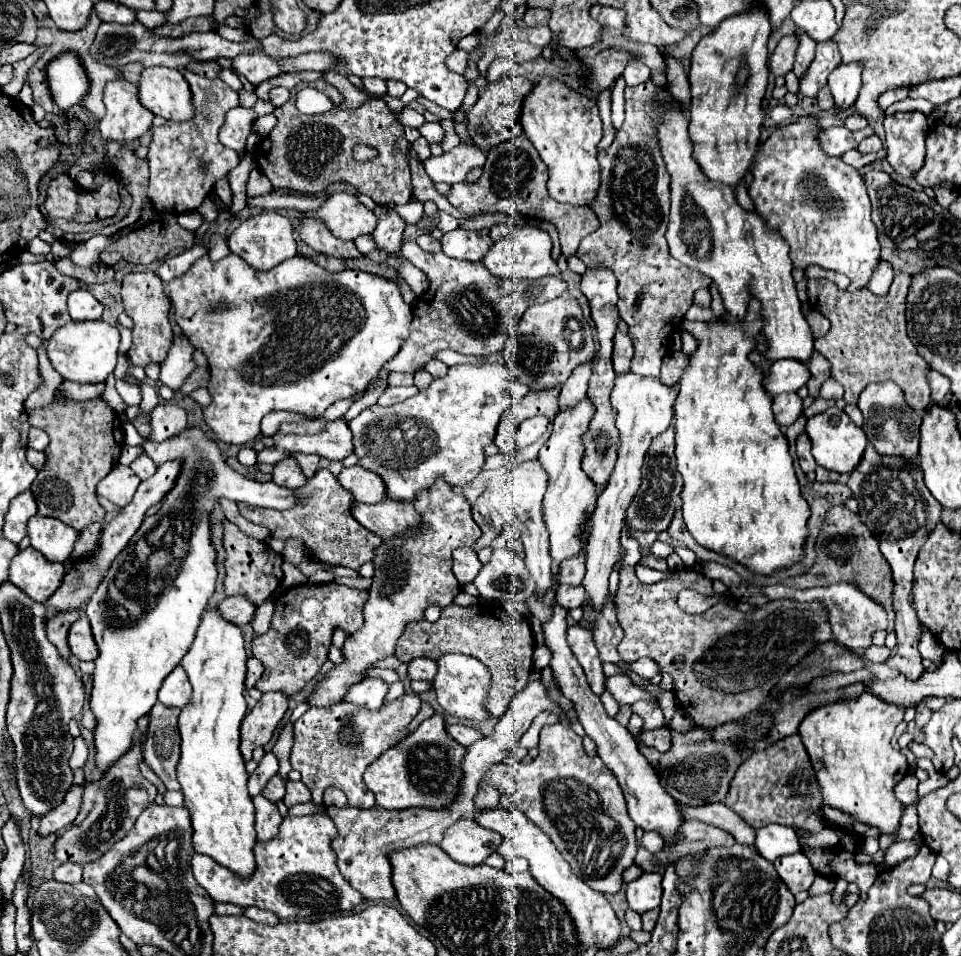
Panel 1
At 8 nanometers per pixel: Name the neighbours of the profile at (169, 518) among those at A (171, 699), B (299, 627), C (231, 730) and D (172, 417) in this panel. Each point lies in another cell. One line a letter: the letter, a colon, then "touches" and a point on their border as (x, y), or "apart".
A: touches (163, 681)
B: apart
C: touches (193, 638)
D: touches (167, 438)

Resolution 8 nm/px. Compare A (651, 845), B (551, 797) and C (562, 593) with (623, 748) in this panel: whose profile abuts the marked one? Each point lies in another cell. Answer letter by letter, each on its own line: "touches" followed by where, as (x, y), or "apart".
A: touches (658, 834)
B: touches (620, 789)
C: touches (561, 606)

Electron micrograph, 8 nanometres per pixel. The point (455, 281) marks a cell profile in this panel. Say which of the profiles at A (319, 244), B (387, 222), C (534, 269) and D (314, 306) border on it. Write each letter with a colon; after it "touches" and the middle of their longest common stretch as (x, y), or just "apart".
A: apart
B: touches (401, 252)
C: touches (492, 273)
D: touches (404, 341)

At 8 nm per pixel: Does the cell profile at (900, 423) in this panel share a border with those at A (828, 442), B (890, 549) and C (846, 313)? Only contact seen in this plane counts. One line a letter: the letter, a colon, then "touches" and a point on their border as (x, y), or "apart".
A: touches (864, 434)
B: touches (890, 455)
C: touches (897, 385)

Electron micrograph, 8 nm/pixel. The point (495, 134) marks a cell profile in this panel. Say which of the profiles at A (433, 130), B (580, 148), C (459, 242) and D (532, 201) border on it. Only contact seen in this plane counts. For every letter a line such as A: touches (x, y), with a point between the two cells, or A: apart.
A: apart
B: touches (521, 107)
C: apart
D: touches (504, 141)

